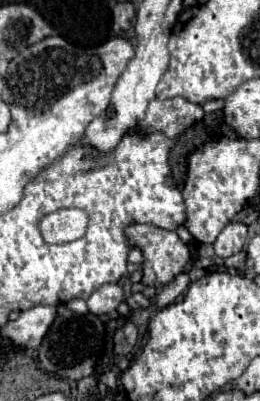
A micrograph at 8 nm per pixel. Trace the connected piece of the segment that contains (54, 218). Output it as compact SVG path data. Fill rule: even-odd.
M78 208L56 210L42 218L42 238L48 244L64 244L78 240L86 234L88 228L88 214Z

